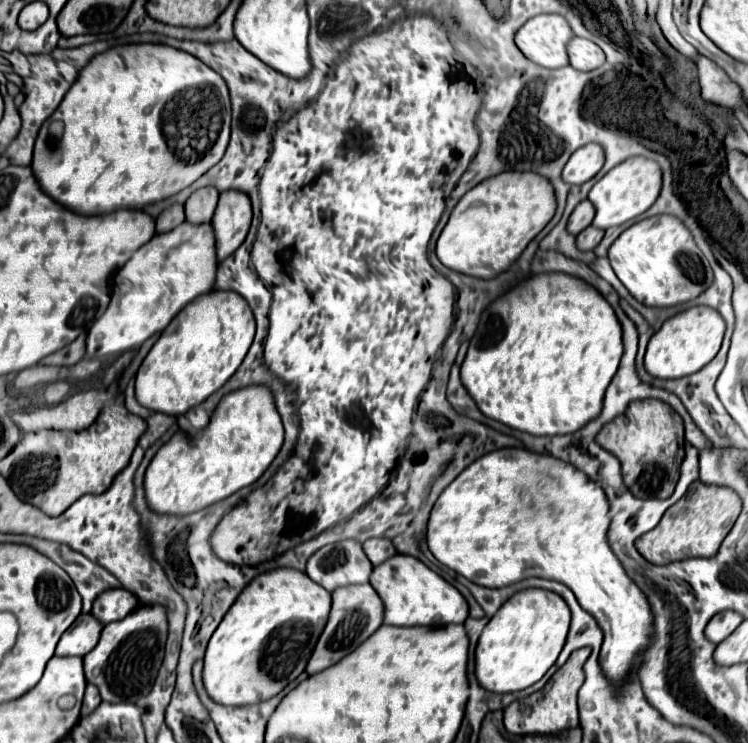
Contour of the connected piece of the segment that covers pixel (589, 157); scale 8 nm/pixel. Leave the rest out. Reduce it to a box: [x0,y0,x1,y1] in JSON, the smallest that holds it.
[562,142,604,184]

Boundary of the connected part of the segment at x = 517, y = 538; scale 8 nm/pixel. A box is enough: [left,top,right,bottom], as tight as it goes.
[426,448,652,682]

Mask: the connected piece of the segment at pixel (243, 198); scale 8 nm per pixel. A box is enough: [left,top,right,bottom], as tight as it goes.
[212,190,252,260]

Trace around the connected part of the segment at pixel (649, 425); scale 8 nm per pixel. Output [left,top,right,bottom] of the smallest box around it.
[596,400,684,498]

